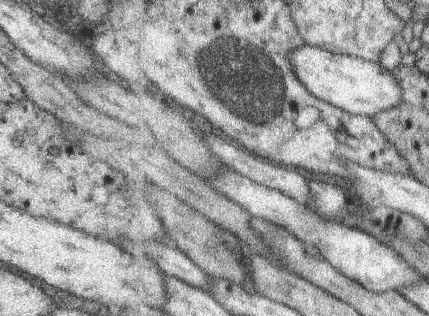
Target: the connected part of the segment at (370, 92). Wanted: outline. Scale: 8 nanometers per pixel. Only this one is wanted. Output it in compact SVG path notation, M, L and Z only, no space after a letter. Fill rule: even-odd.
M303 46L291 54L301 80L311 88L311 92L322 99L343 107L356 115L377 116L386 110L393 110L405 100L405 90L394 70L382 63L369 59L345 56L318 46Z

